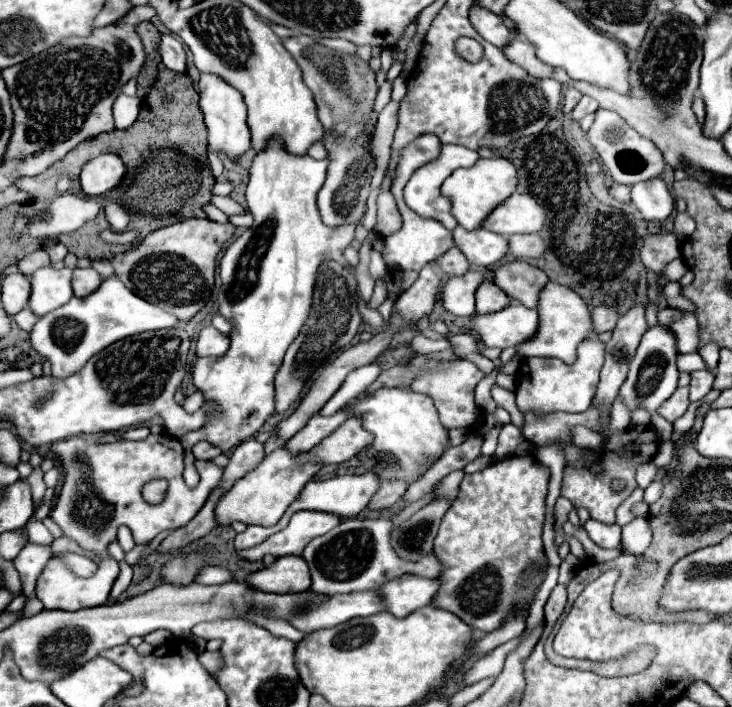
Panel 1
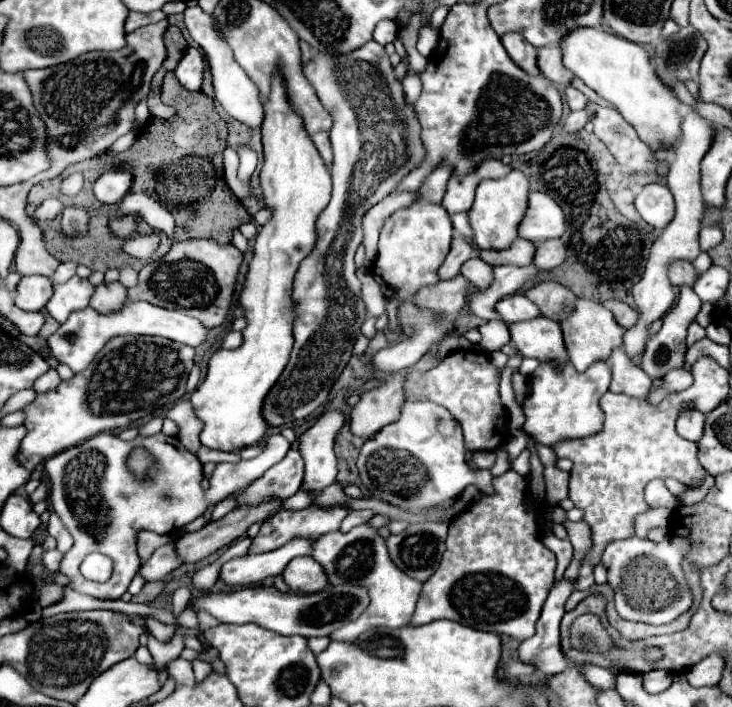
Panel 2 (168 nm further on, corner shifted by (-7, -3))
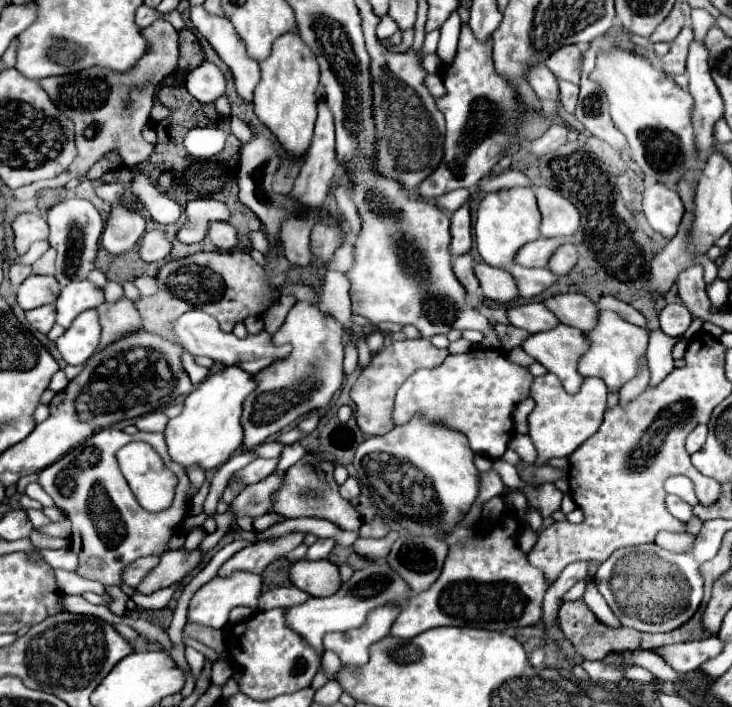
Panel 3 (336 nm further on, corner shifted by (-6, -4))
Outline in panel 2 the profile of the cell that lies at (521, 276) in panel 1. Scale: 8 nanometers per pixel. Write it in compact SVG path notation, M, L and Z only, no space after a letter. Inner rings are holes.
M541 281L535 287L527 289L525 295L541 309L543 317L563 321L573 311L577 297L563 285L555 281ZM557 313L557 315L555 315Z

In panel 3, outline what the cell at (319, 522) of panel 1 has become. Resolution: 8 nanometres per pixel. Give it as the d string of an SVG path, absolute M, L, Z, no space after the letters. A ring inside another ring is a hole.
M234 572L226 578L216 576L192 596L190 606L188 606L188 620L210 626L210 628L224 628L232 608L236 608L236 606L256 608L260 588L262 588L262 574L256 574L256 572Z

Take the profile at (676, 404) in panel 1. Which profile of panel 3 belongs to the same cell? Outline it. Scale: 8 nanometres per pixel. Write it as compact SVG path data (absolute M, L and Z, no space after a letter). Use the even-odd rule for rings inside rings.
M698 424L698 428L694 428L694 430L690 432L690 436L686 438L686 450L688 450L690 454L698 452L698 450L702 448L704 440L706 440L706 434L708 434L708 428L706 428L704 424Z

